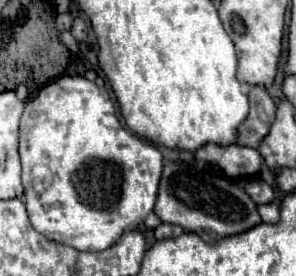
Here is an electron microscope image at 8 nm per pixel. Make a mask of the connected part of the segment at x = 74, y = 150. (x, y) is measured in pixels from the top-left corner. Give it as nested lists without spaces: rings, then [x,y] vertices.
[[[58,77],[36,99],[26,103],[20,119],[20,159],[24,201],[30,223],[48,239],[78,251],[104,251],[118,243],[124,231],[134,231],[154,209],[162,173],[162,153],[146,139],[124,127],[106,89],[84,77]]]

